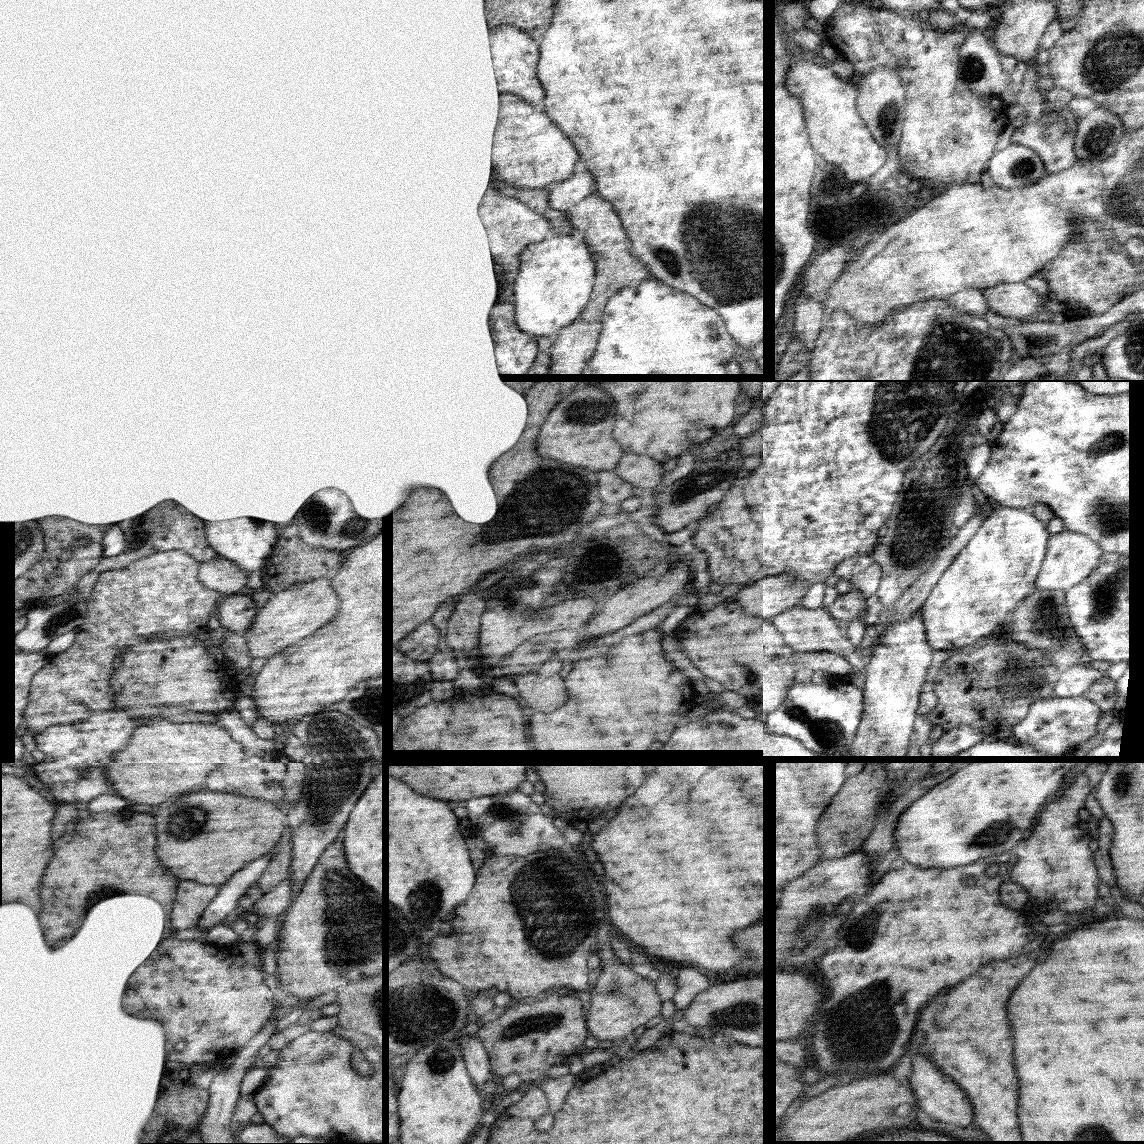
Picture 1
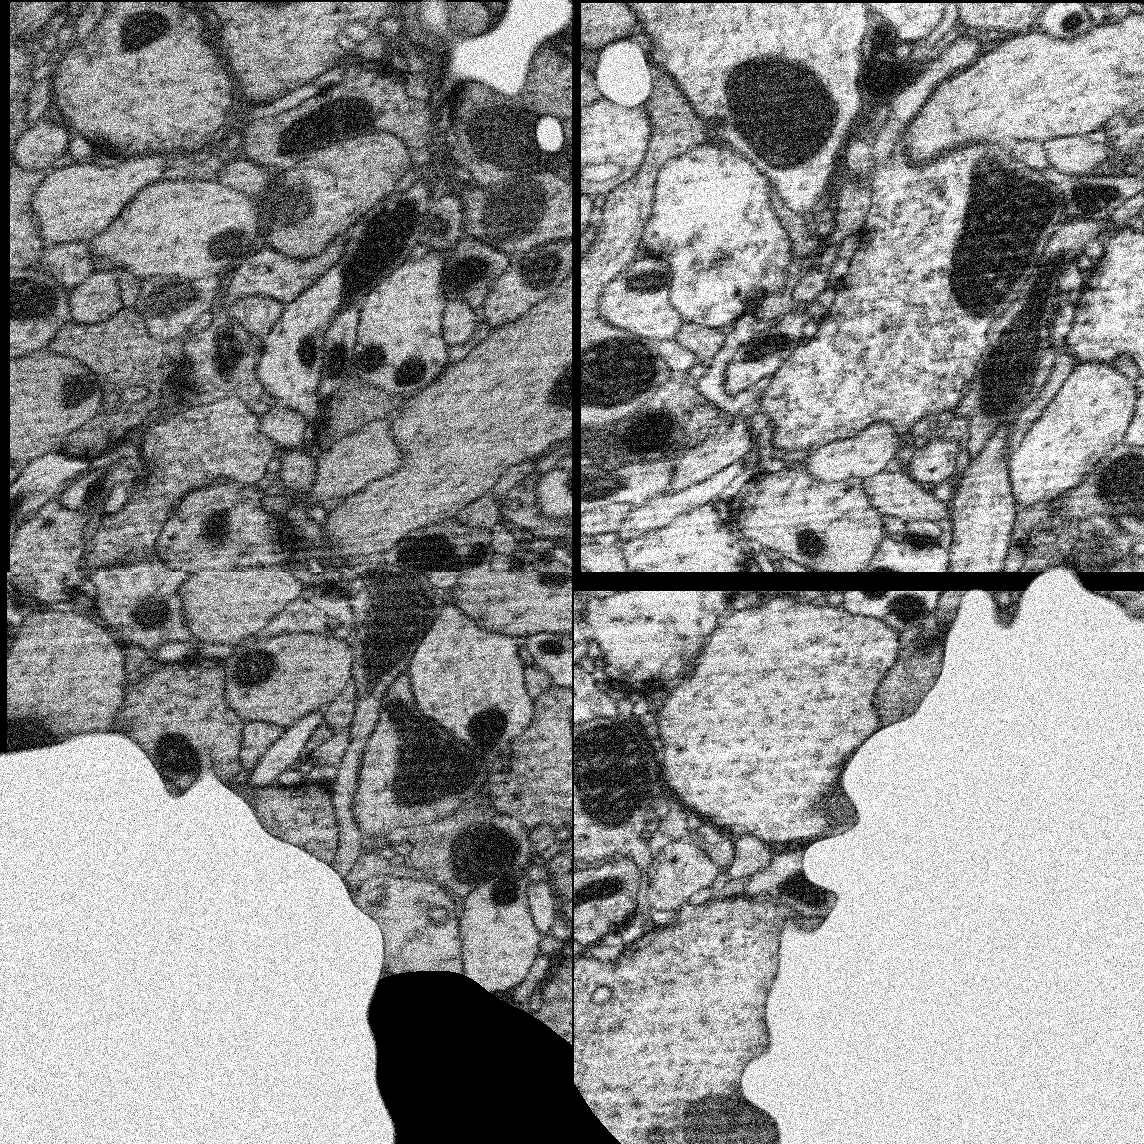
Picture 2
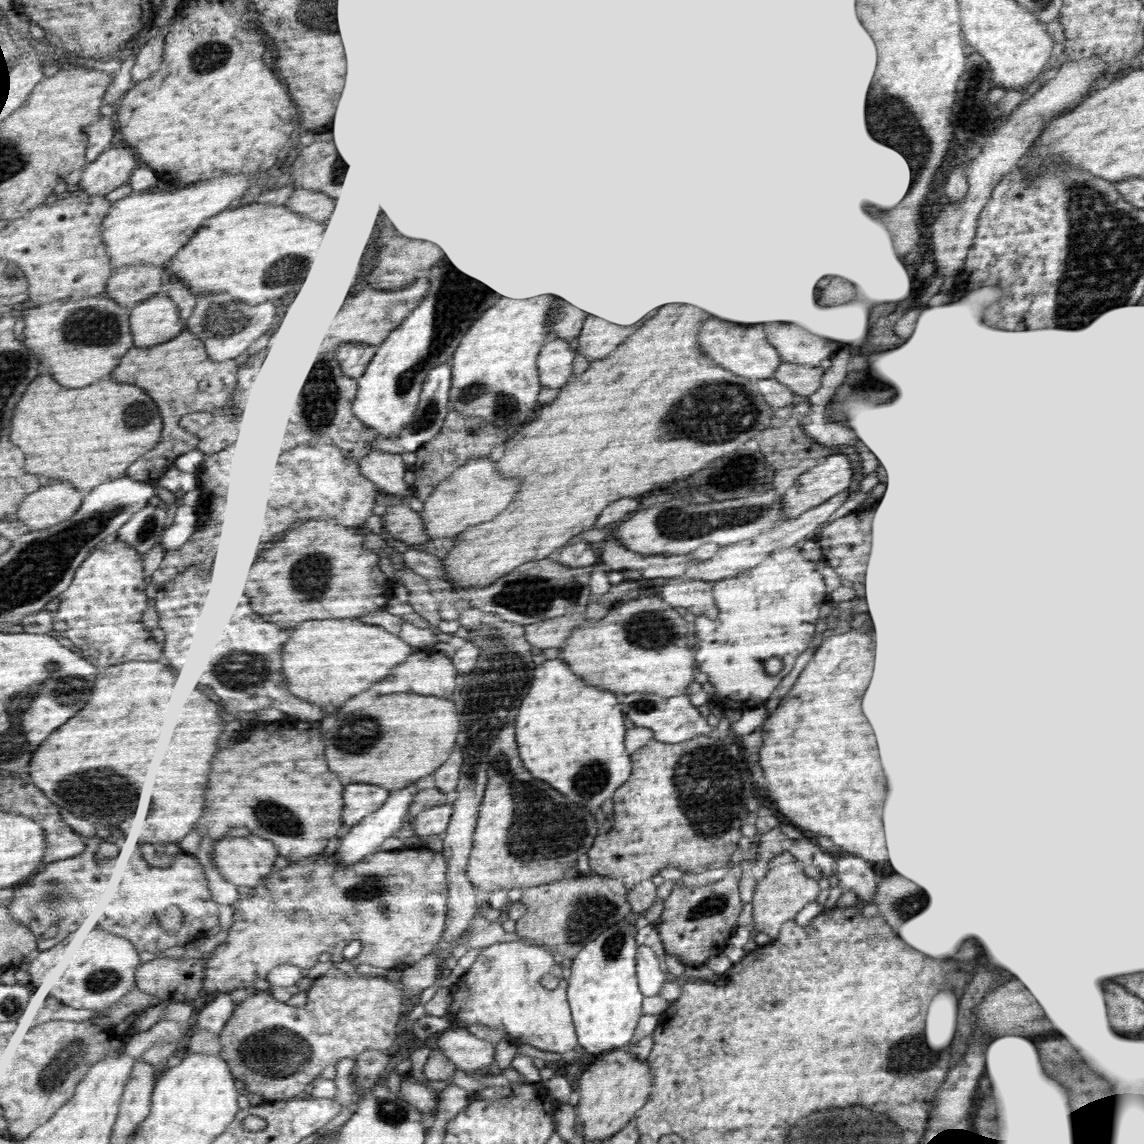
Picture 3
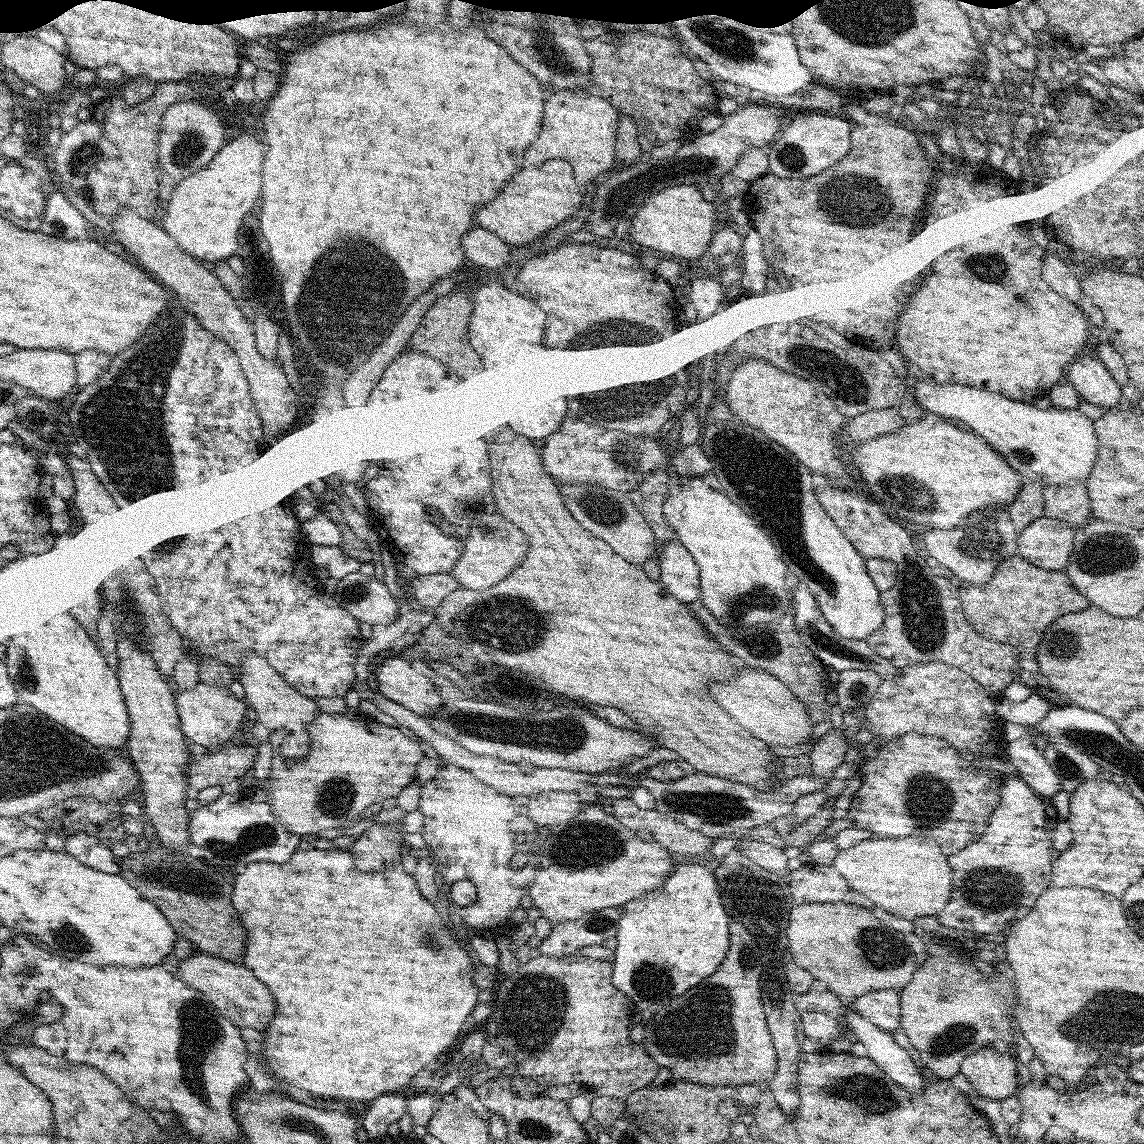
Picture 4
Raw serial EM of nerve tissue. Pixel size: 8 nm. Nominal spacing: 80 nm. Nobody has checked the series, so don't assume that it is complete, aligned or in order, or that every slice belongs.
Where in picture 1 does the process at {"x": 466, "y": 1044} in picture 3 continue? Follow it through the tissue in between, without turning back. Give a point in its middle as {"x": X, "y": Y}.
{"x": 260, "y": 1137}

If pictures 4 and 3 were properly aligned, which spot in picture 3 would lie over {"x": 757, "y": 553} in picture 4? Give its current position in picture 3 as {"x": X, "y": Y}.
{"x": 481, "y": 344}

